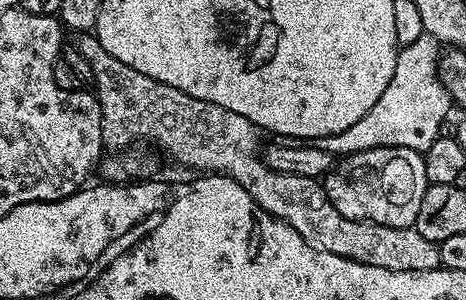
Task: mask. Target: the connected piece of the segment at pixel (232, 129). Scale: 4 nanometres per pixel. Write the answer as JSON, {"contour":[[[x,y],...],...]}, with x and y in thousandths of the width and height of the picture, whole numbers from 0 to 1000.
{"contour":[[[202,113],[167,123],[170,173],[191,207],[197,233],[200,313],[217,353],[217,460],[230,500],[273,500],[296,467],[326,467],[352,493],[371,530],[401,560],[421,560],[427,580],[459,580],[500,593],[528,633],[579,720],[629,753],[663,820],[775,873],[783,887],[818,887],[818,900],[929,900],[944,890],[942,820],[921,793],[895,780],[884,753],[845,760],[818,753],[790,733],[740,727],[723,687],[706,673],[691,610],[672,593],[637,593],[637,580],[603,580],[564,537],[558,430],[534,393],[483,367],[483,353],[457,353],[431,327],[354,287],[268,220],[268,207],[242,193]]]}

